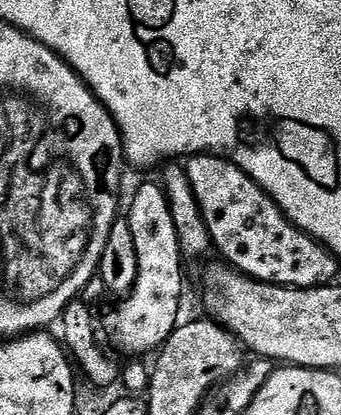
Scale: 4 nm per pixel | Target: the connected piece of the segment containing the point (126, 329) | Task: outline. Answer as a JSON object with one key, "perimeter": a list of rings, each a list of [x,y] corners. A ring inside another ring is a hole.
{"perimeter":[[[149,182],[134,194],[125,219],[130,224],[135,242],[138,274],[135,287],[120,301],[122,303],[106,316],[105,330],[111,335],[111,340],[119,351],[125,354],[145,354],[147,352],[151,354],[165,344],[167,338],[180,323],[179,312],[183,296],[183,263],[185,260],[181,255],[178,231],[175,230],[175,222],[171,216],[169,199],[158,183],[155,185]]]}

